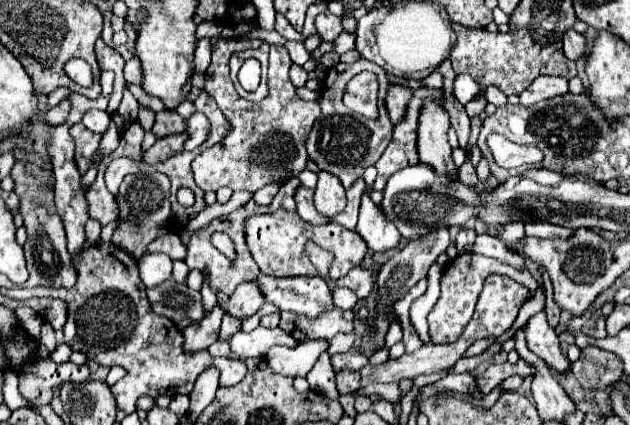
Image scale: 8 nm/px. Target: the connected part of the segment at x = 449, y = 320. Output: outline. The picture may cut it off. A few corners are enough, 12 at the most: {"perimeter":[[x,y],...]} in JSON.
{"perimeter":[[463,253],[443,267],[441,297],[429,311],[433,343],[455,343],[479,287],[507,275],[535,295],[529,269]]}

